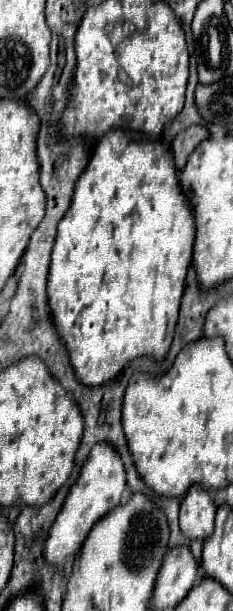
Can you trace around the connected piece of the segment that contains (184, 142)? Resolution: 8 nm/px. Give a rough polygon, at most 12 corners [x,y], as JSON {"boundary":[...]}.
{"boundary":[[199,125],[181,131],[171,151],[175,167],[187,161],[187,155],[209,137],[209,131]]}

